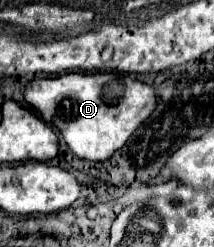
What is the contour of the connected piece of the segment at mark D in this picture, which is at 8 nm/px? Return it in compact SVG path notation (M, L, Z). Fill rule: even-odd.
M97 72L97 74L61 74L27 84L25 100L43 116L43 120L55 126L63 134L69 150L91 162L103 162L121 150L133 132L151 116L157 108L155 90L127 74Z

